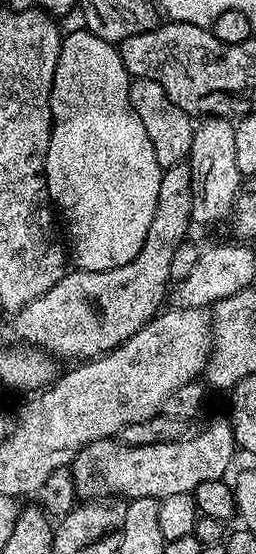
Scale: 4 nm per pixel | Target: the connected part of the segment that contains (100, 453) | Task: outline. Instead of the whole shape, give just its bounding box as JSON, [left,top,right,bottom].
[70,418,237,502]

